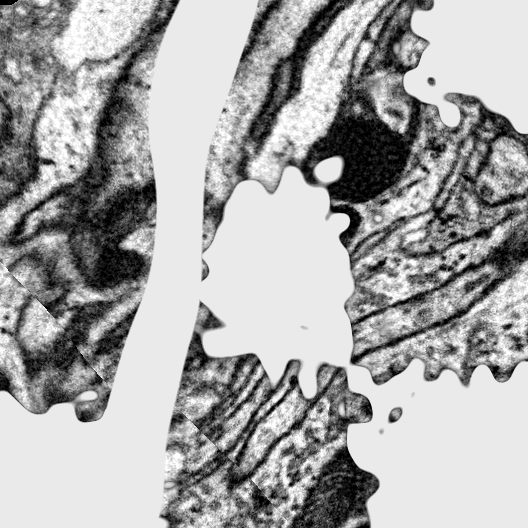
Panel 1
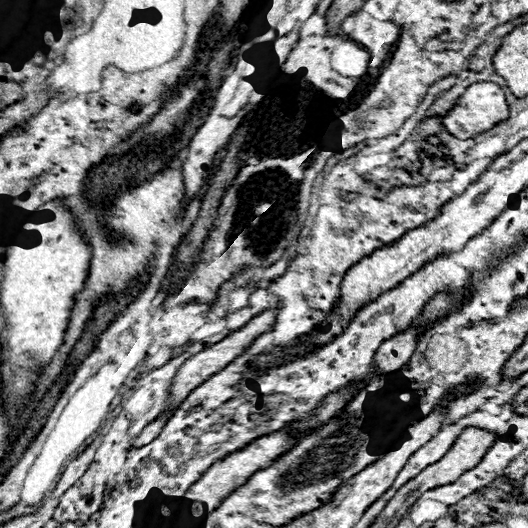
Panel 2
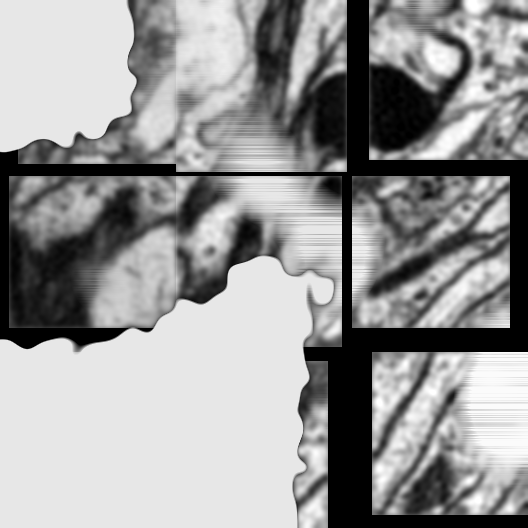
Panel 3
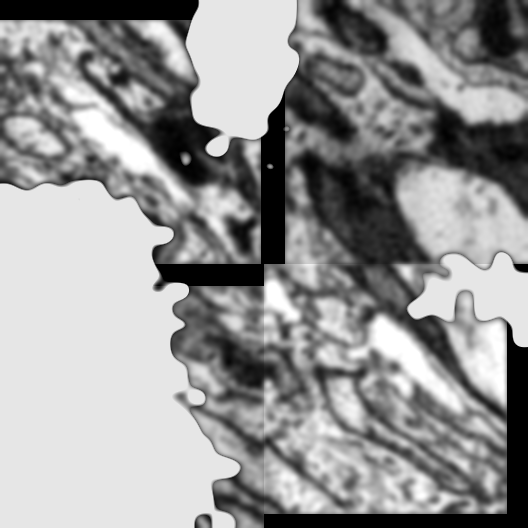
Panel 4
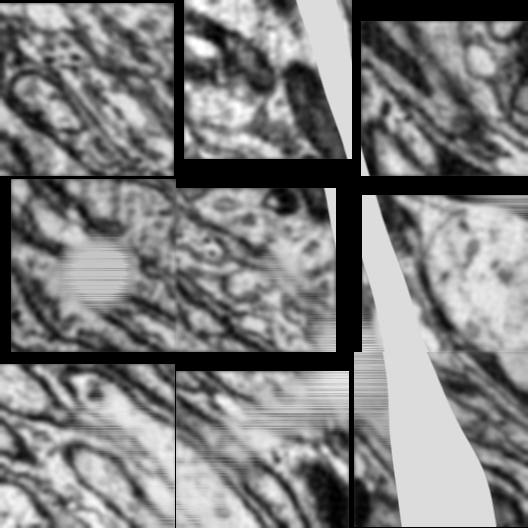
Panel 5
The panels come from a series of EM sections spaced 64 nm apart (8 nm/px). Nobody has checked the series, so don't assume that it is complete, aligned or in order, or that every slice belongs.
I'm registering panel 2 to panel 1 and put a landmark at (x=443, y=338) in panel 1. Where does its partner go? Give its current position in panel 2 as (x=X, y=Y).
(x=447, y=278)

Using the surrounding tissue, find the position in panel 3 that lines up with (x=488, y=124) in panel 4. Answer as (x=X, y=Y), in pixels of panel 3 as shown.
(x=95, y=180)

